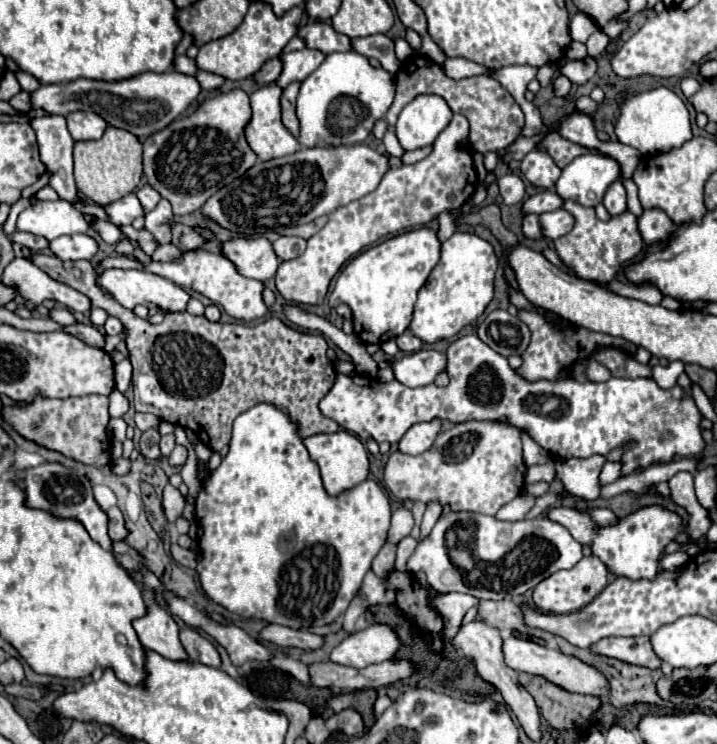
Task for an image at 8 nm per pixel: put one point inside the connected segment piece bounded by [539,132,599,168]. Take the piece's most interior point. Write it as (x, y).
(563, 151)

